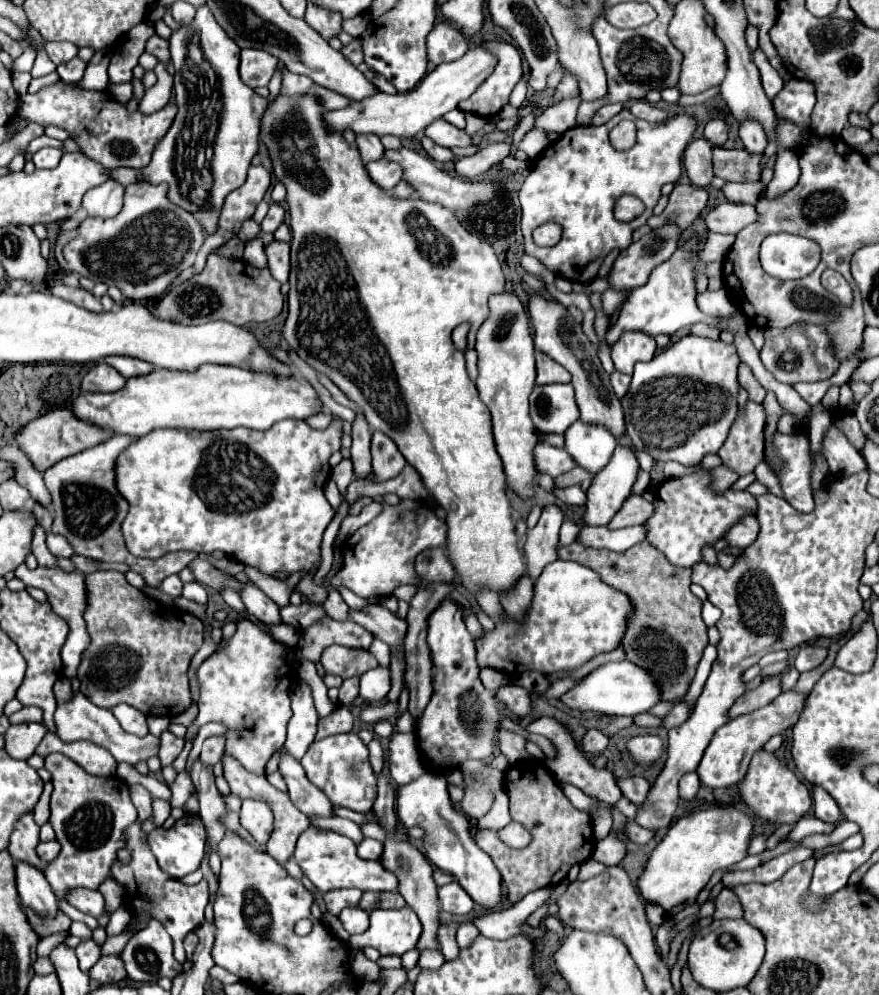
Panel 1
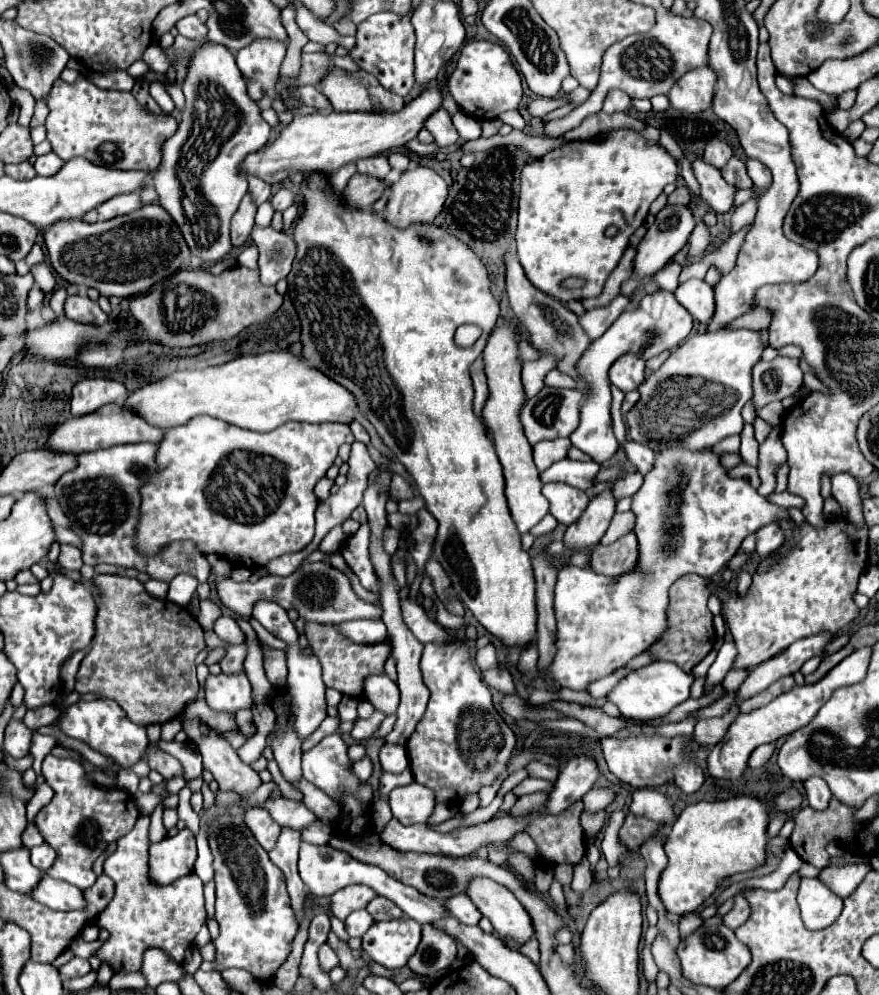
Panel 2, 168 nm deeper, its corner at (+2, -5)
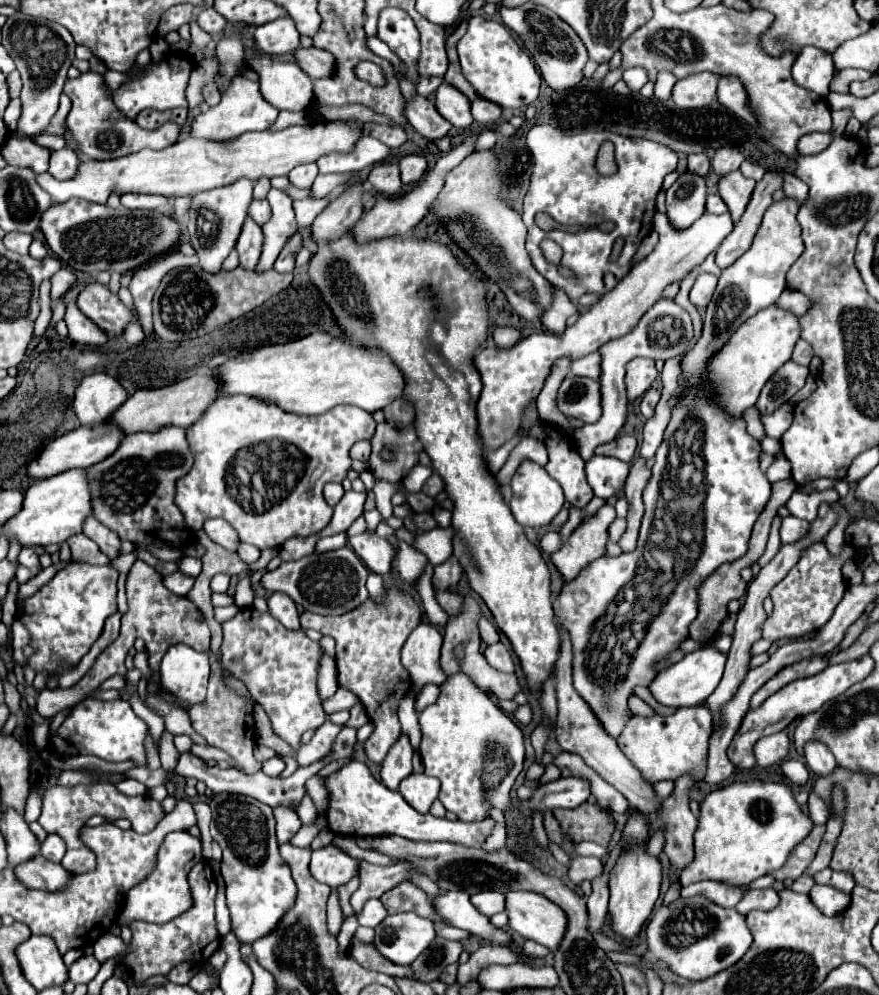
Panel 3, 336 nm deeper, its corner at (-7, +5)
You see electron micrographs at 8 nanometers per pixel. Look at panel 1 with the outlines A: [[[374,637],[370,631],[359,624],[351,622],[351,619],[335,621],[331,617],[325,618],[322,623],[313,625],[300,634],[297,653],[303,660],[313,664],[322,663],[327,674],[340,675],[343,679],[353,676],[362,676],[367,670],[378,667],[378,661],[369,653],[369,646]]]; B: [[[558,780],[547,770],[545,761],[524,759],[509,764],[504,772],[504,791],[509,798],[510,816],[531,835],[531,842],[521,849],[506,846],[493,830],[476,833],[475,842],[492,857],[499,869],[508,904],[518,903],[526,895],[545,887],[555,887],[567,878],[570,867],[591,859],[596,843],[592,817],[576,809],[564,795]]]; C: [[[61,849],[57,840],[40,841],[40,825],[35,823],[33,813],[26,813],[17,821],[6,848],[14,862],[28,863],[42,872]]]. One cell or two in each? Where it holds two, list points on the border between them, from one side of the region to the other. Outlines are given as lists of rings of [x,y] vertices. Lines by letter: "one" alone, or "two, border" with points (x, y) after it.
A: two, border (367, 650), (332, 644), (322, 653), (320, 661)
B: one
C: two, border (40, 841), (35, 848), (36, 854), (46, 863)

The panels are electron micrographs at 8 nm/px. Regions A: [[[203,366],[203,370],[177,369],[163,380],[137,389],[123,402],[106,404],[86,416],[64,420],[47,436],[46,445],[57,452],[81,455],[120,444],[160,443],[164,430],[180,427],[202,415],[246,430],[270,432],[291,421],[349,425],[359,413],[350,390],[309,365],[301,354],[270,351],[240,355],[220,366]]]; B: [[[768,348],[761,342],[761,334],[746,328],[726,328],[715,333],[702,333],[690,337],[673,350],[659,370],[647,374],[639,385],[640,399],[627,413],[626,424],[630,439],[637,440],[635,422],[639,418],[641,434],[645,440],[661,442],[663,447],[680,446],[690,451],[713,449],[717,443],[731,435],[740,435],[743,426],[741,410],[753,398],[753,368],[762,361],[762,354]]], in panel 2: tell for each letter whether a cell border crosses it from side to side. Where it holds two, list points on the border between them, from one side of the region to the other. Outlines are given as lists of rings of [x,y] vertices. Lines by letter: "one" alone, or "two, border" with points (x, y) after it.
A: two, border (123, 402), (126, 407), (130, 407), (138, 415), (163, 430)
B: one

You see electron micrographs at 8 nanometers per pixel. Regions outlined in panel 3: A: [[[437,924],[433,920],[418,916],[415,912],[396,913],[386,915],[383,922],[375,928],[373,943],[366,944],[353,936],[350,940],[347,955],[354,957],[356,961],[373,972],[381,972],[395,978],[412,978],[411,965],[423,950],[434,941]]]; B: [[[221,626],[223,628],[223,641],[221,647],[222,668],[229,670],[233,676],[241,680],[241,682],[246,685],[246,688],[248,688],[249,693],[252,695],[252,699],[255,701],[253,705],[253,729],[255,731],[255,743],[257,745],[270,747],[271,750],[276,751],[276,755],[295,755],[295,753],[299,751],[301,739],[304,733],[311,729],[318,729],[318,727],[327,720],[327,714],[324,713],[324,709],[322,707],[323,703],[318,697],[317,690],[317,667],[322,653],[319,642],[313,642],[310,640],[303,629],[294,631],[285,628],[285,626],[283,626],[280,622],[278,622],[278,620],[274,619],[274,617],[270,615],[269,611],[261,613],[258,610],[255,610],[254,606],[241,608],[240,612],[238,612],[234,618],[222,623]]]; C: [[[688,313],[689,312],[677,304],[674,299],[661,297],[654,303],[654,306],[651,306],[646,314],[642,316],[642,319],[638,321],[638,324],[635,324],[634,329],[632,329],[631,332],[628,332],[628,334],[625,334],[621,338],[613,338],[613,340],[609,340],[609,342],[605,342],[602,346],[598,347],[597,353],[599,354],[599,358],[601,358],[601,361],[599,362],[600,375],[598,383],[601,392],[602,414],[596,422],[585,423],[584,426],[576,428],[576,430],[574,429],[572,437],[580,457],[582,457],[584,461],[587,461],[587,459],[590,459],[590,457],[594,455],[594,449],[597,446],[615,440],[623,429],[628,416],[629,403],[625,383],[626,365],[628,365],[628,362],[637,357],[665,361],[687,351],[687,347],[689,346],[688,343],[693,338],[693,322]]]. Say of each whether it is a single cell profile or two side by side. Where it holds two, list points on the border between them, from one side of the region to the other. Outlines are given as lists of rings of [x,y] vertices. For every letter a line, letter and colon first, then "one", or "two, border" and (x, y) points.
A: two, border (373, 942), (373, 945), (385, 957), (398, 964), (410, 965)
B: two, border (255, 703), (267, 715), (273, 733), (297, 751)
C: one

